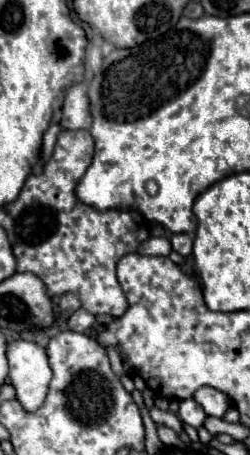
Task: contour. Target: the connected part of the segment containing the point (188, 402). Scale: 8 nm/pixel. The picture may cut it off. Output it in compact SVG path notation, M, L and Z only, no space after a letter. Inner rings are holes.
M183 399L181 401L181 409L179 409L179 417L183 423L193 425L193 427L201 427L205 421L205 411L201 409L201 405L197 405L195 399Z

